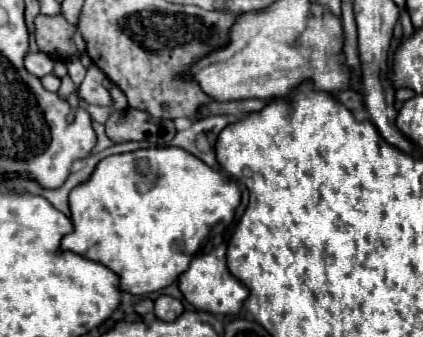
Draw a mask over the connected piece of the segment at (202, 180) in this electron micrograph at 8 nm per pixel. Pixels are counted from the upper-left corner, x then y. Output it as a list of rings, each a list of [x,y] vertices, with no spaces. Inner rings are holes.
[[[154,147],[104,157],[90,179],[70,191],[68,205],[74,229],[60,241],[60,251],[72,251],[90,261],[104,263],[120,277],[118,287],[124,293],[146,295],[168,287],[188,269],[188,263],[198,253],[208,231],[216,223],[228,223],[234,217],[234,209],[240,205],[240,189],[234,179],[210,169],[180,147]],[[140,161],[148,161],[150,171],[146,171],[146,175],[140,171]]]

